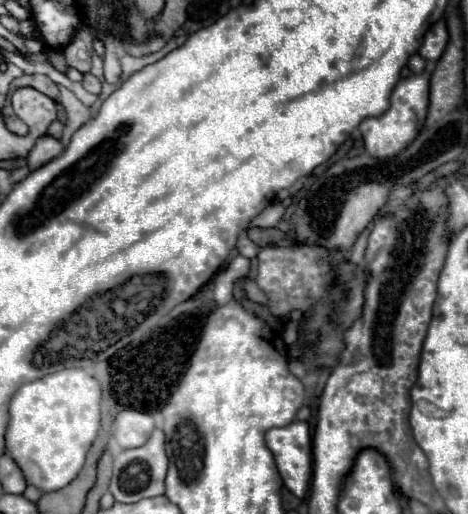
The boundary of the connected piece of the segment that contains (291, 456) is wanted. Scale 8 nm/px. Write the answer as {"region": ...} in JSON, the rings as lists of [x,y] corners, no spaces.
{"region":[[[307,422],[271,428],[267,432],[267,446],[275,456],[277,470],[283,484],[297,496],[305,498],[311,482],[311,432]]]}

